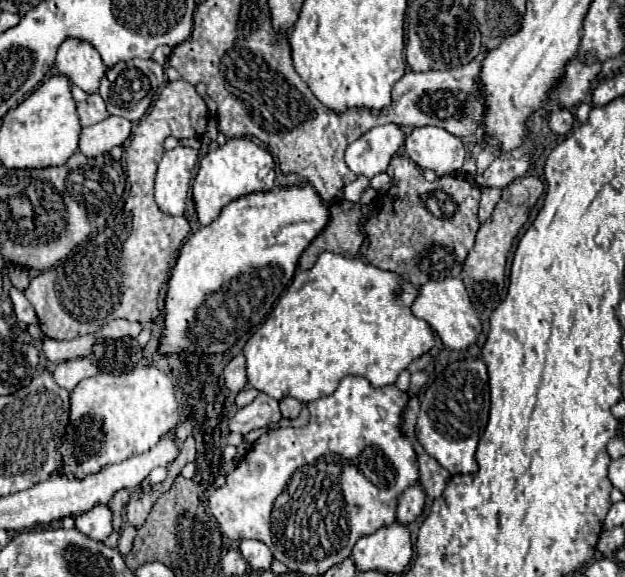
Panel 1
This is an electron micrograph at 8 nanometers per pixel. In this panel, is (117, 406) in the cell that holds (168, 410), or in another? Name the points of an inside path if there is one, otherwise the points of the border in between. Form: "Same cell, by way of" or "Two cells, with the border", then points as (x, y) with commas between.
Same cell, by way of (147, 399)

